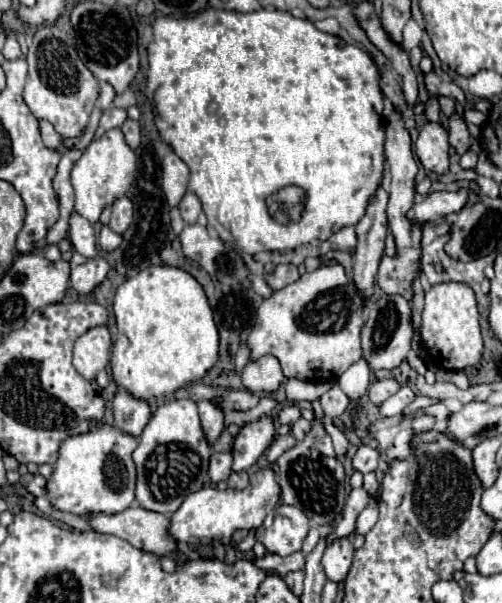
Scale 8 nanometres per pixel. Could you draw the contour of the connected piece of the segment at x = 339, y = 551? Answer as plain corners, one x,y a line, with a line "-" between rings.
347,538
335,540
331,546
327,546
325,556
323,556
323,566
325,566
327,578
335,584
343,582
351,568
351,558
353,558
353,546

